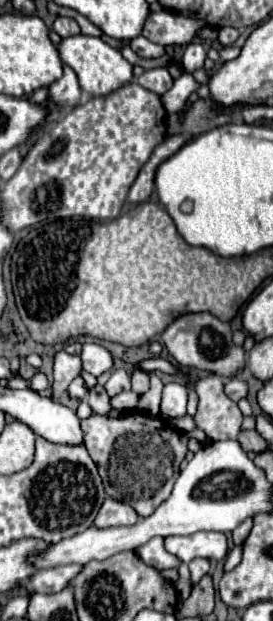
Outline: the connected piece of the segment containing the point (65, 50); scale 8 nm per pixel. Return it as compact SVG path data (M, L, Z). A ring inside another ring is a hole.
M88 35L66 37L58 45L58 53L60 53L62 63L70 65L76 71L76 75L80 79L80 87L94 97L106 95L132 79L132 65L122 57L120 51L116 51L114 47L104 43L100 37L88 37Z

